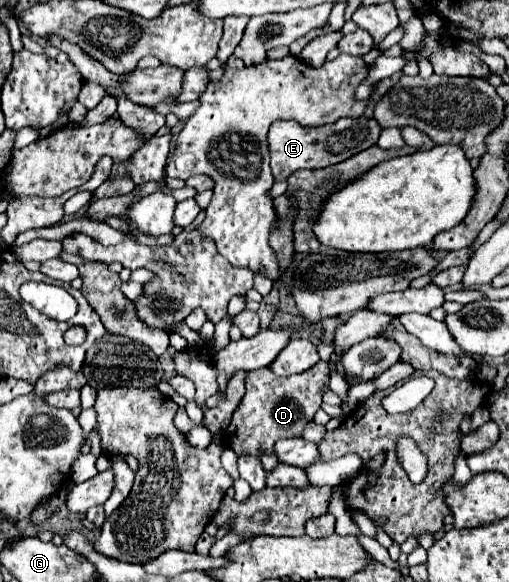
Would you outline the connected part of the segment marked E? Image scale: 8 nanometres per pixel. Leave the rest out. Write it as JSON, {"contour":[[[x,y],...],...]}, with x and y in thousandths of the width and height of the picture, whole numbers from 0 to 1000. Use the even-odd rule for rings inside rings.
{"contour":[[[664,204],[660,211],[637,218],[597,218],[582,208],[538,208],[527,225],[530,256],[530,290],[538,311],[562,311],[585,290],[633,290],[668,280],[731,249],[739,249],[747,232],[747,215],[739,204]]]}

